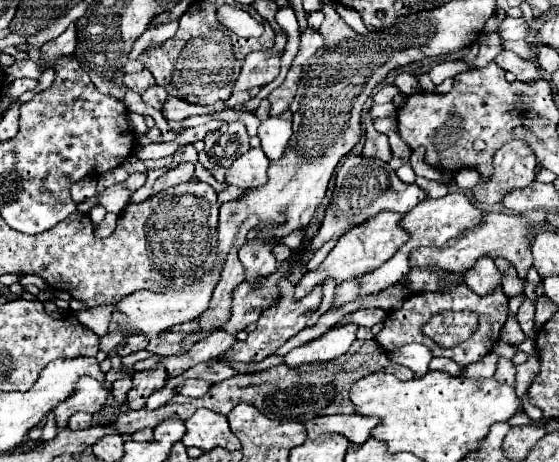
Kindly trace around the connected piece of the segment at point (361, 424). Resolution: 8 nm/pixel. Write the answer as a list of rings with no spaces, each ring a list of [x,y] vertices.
[[[330,415],[330,417],[314,417],[304,423],[307,435],[310,439],[322,435],[322,433],[342,433],[352,443],[366,443],[370,439],[370,431],[374,425],[378,425],[378,417],[366,417],[366,415]]]

